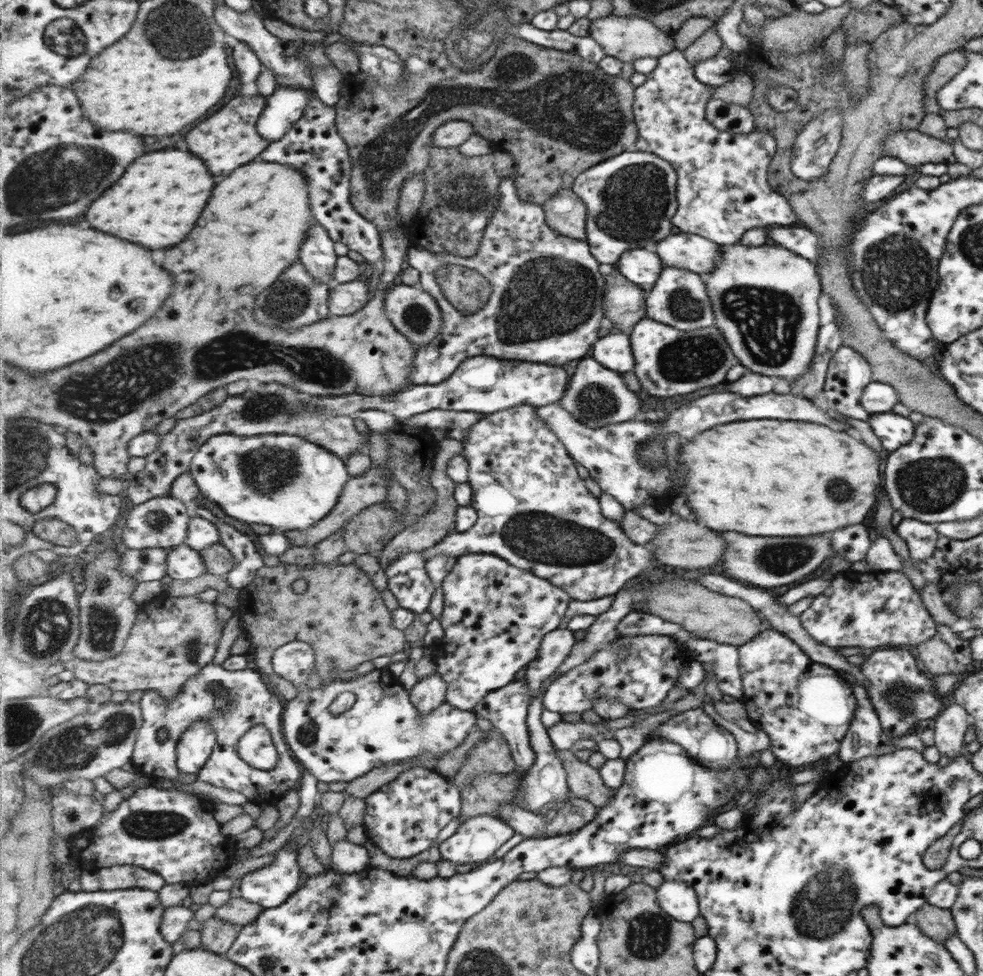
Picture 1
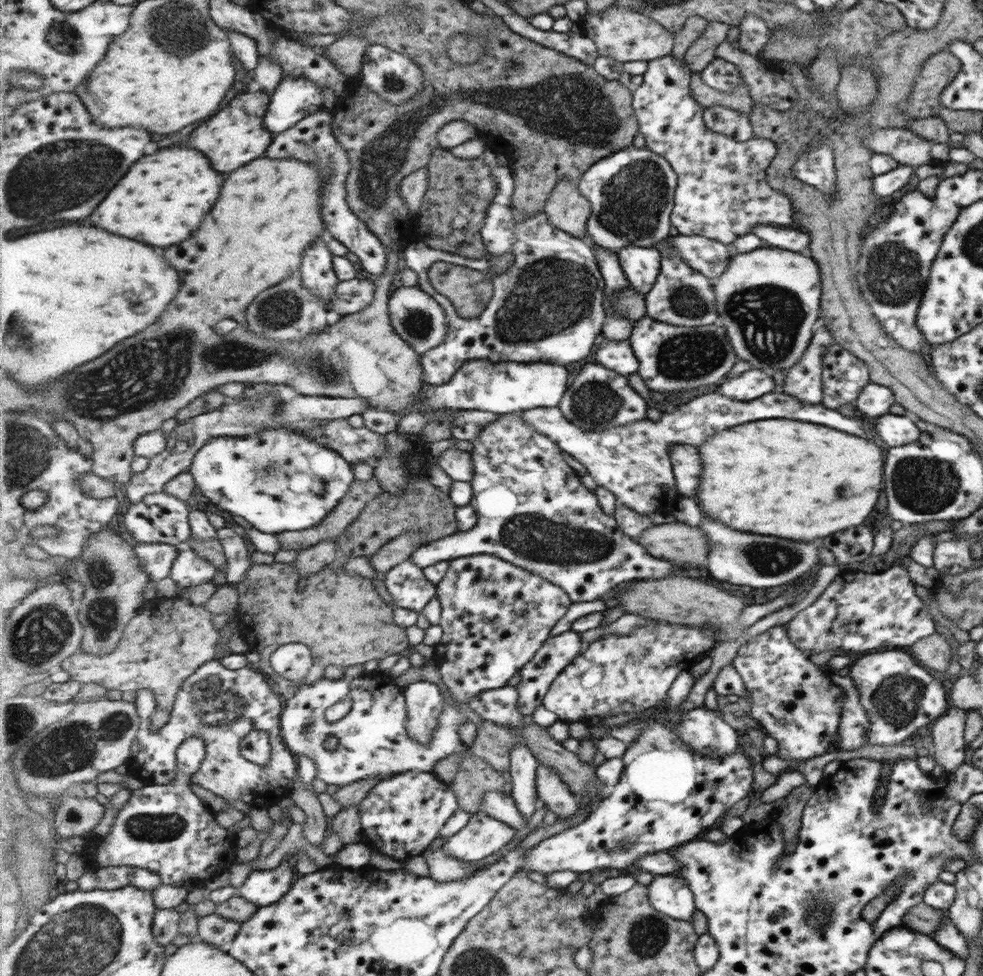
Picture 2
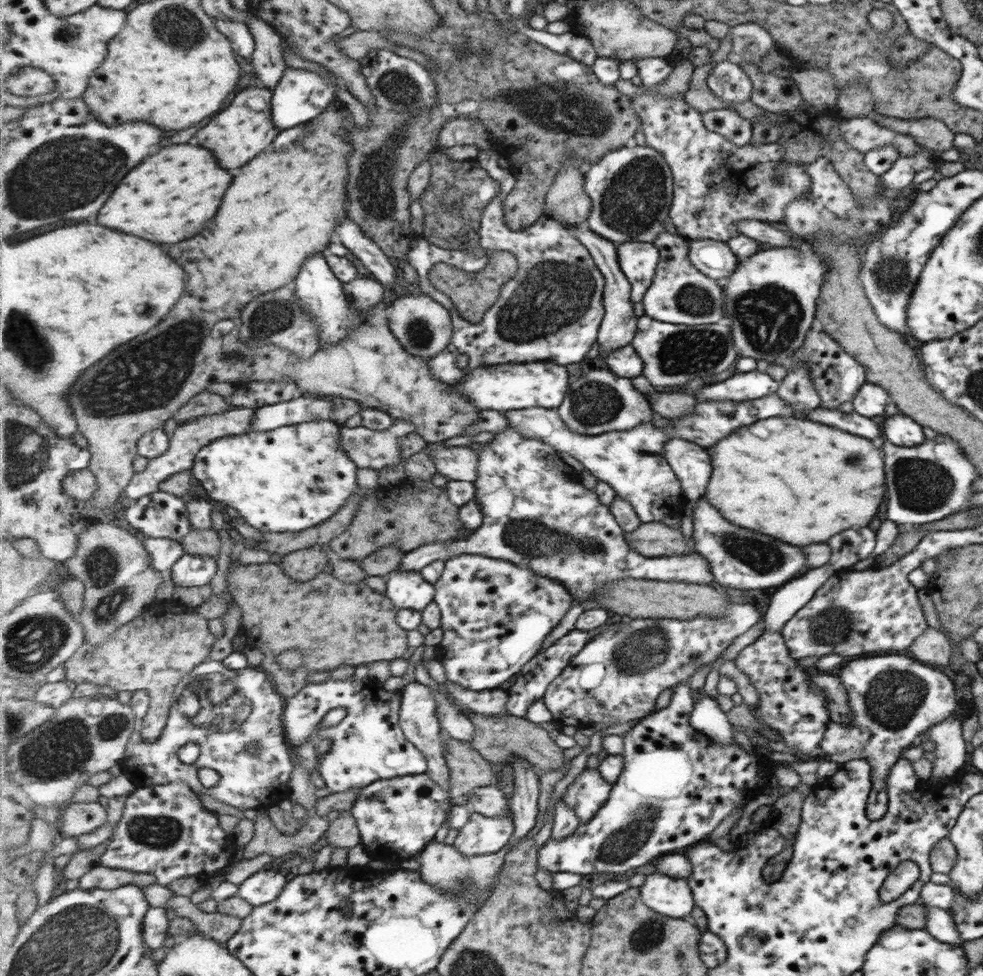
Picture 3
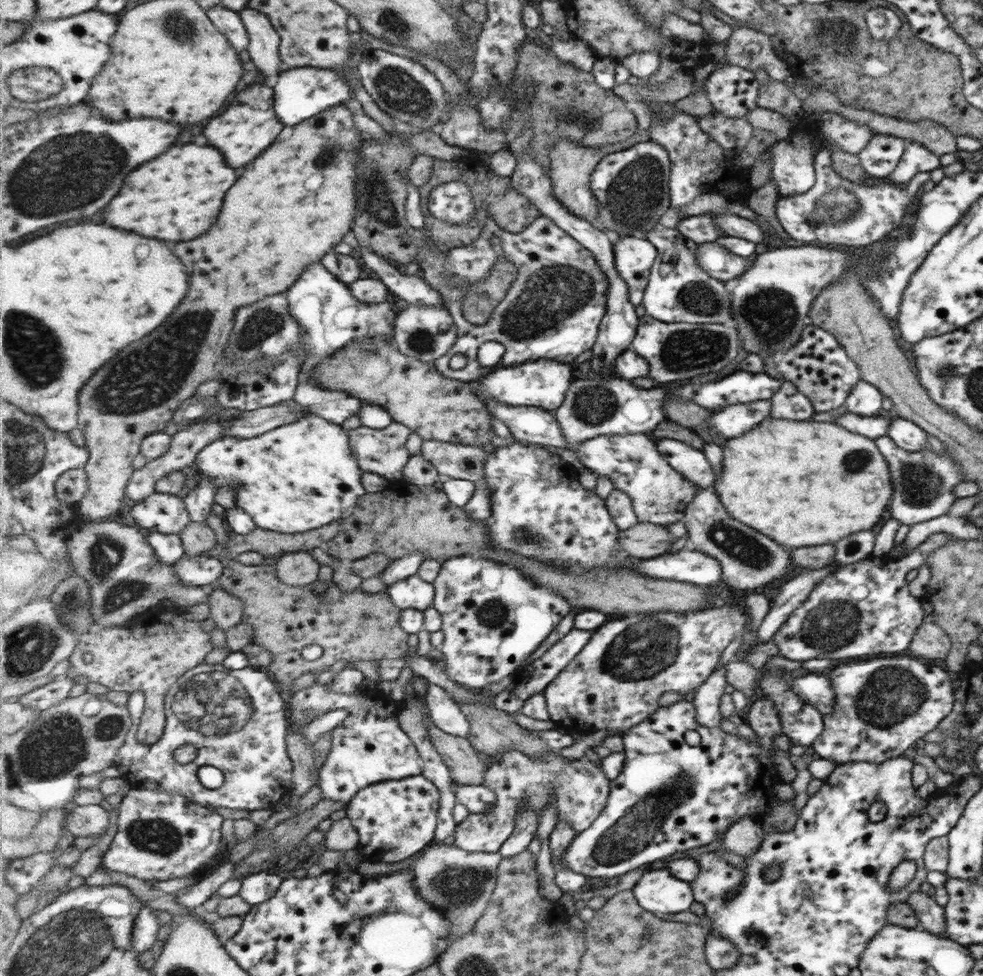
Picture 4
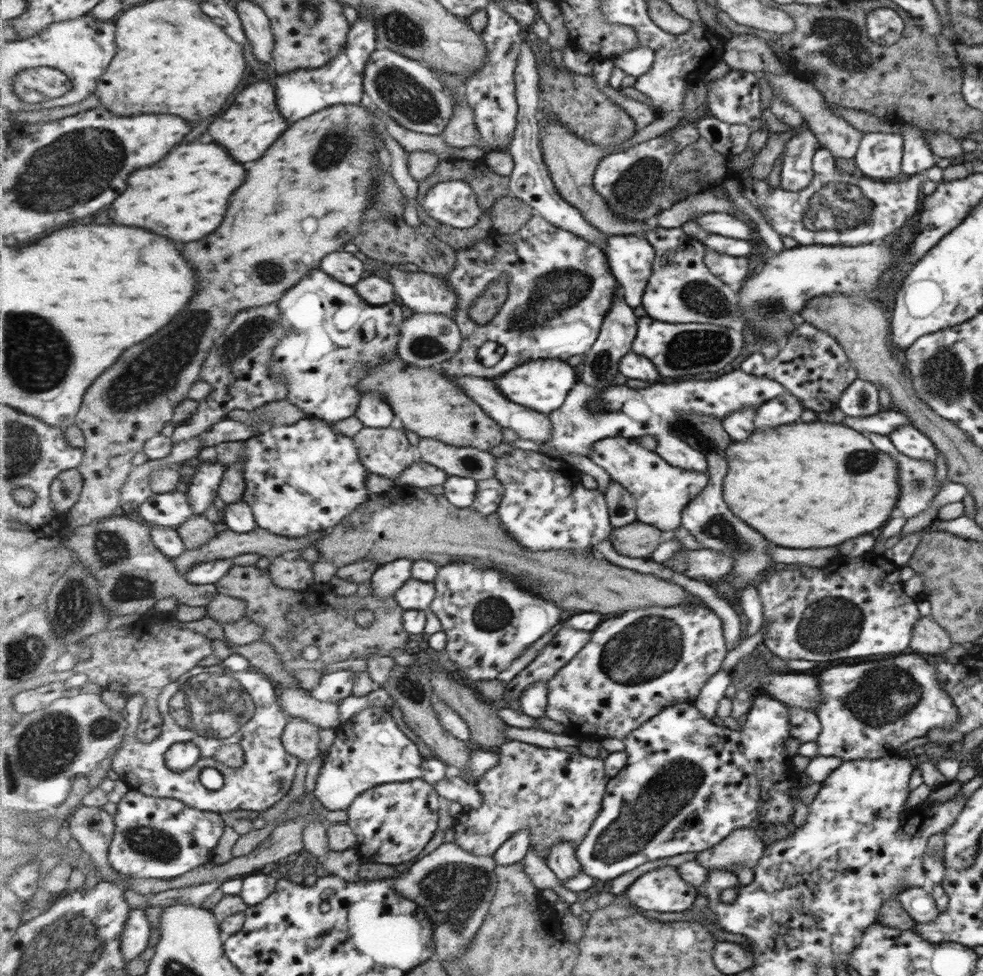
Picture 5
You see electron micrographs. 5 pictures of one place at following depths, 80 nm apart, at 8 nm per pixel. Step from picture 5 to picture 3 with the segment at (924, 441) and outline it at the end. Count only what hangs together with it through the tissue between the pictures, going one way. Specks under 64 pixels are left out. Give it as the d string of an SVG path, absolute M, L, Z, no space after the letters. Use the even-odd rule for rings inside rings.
M907 415L884 416L879 425L888 447L915 447L924 442L920 424Z

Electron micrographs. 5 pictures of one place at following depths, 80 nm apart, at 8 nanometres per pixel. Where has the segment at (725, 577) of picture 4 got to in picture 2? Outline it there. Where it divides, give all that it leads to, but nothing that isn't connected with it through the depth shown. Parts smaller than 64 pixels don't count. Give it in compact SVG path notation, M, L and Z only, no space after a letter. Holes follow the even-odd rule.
M705 514L697 527L703 530L705 537L709 539L708 561L705 565L709 578L739 590L760 590L791 583L801 574L809 572L809 568L818 562L817 548L807 542L731 530L723 524L717 524Z

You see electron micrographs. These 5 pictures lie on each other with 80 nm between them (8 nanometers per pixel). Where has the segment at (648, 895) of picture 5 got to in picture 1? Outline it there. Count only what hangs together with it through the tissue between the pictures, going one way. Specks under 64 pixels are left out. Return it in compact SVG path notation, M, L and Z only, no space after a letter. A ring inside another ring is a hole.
M663 879L657 890L660 892L661 909L673 919L691 923L700 916L696 892L685 883Z

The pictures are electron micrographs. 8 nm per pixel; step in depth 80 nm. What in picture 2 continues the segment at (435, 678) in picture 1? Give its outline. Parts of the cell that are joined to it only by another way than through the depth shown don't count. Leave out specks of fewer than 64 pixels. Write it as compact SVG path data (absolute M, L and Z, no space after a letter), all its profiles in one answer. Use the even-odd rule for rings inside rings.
M415 682L406 686L409 736L421 744L429 744L439 726L445 698L437 684Z

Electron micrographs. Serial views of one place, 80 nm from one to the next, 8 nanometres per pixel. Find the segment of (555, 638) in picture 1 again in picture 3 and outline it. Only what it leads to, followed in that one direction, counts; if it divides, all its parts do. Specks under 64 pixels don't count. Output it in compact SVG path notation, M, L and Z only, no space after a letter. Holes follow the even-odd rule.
M576 628L567 634L567 636L564 636L561 640L553 644L553 646L547 648L547 650L541 650L539 654L533 657L516 675L514 685L507 689L509 698L506 704L506 710L508 710L511 715L525 718L532 704L544 698L549 686L560 677L560 674L571 664L572 658L579 655L589 641L589 632Z

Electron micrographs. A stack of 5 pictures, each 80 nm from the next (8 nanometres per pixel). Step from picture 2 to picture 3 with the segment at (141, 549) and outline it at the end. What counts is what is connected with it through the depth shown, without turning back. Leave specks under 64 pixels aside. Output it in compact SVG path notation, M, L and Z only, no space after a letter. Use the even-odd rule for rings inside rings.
M147 537L145 550L149 552L155 570L165 574L167 581L172 578L172 568L186 554L184 547L177 540L170 538Z

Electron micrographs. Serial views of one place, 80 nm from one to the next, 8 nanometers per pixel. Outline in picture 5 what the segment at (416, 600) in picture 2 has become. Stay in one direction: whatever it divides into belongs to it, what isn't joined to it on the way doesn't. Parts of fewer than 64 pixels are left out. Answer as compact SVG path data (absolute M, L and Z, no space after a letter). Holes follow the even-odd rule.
M409 579L394 595L397 602L408 610L427 610L436 597L436 584L421 579Z

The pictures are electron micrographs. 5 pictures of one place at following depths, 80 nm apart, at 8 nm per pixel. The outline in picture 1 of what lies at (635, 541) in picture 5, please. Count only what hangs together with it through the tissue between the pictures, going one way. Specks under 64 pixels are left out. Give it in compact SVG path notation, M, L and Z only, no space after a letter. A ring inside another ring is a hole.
M683 519L675 525L659 529L659 534L650 542L650 550L658 558L660 564L684 568L688 573L695 572L696 569L706 571L710 566L720 564L720 558L727 552L728 544L725 544L720 534L711 532L709 528L701 528L693 522L696 521Z

